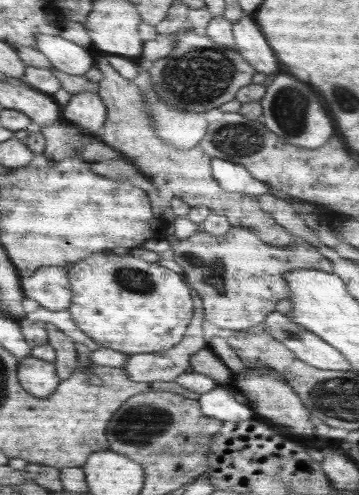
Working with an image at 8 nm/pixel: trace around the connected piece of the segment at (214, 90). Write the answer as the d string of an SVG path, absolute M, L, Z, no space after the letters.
M202 30L175 32L176 44L167 57L151 63L148 72L156 94L177 110L205 112L235 98L242 87L252 83L256 70L241 57L241 52L220 46Z

